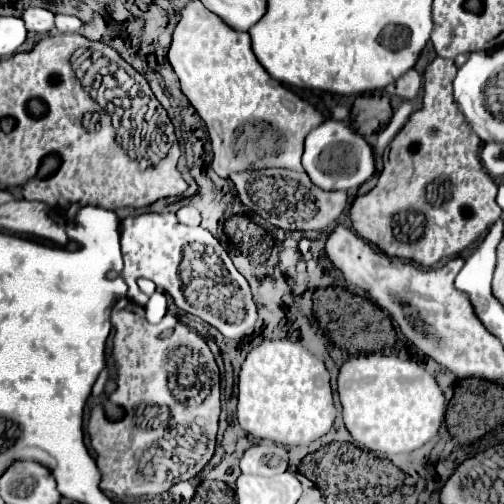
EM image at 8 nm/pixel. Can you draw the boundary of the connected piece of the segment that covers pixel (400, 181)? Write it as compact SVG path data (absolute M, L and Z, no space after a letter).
M436 58L428 64L424 72L424 106L410 116L406 126L384 150L384 168L380 172L378 184L362 196L362 200L366 200L366 212L370 212L370 216L378 216L378 220L390 220L390 224L394 224L394 232L398 232L398 224L406 224L410 232L414 232L414 228L422 228L422 240L430 244L430 252L438 252L438 262L442 258L458 256L486 233L502 214L501 208L496 204L498 184L478 158L482 140L474 136L470 124L466 124L452 96L452 80L456 76L456 70L458 68L454 60Z

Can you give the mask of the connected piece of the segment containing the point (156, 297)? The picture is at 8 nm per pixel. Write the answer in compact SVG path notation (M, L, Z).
M154 292L144 306L146 319L150 324L158 324L166 314L166 296L162 292Z

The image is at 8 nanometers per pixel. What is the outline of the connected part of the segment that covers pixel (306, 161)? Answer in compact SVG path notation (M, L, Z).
M326 120L306 136L302 166L318 188L350 190L362 186L374 174L374 156L366 140L354 134L352 128L340 120Z

